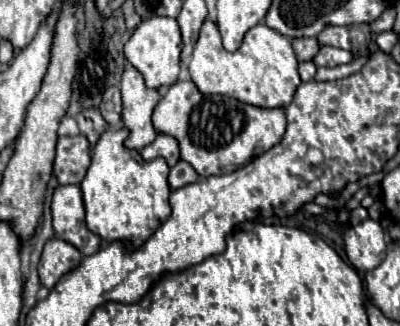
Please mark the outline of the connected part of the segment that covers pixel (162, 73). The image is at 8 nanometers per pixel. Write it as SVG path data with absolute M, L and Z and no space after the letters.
M151 16L151 20L143 20L137 24L133 36L125 44L125 58L143 74L147 88L165 90L177 82L181 70L181 36L175 18L167 16Z

